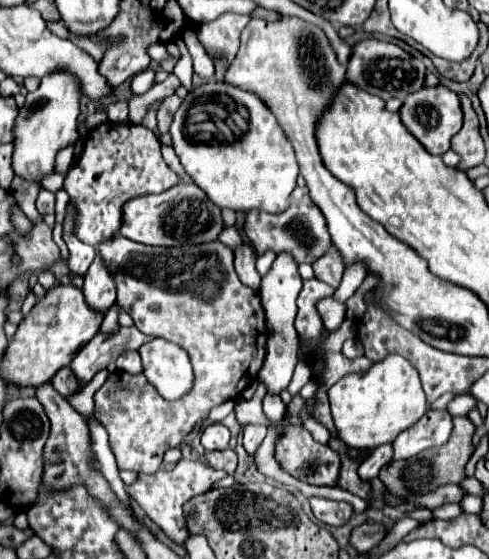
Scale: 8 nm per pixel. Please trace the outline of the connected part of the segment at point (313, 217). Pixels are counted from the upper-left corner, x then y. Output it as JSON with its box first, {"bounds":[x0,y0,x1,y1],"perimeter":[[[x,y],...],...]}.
{"bounds":[245,187,331,263],"perimeter":[[[295,187],[295,191],[291,193],[291,205],[283,213],[275,213],[273,215],[273,213],[259,211],[259,209],[249,211],[247,213],[247,221],[245,221],[245,233],[251,239],[251,245],[253,245],[257,255],[265,253],[267,249],[271,249],[275,253],[287,251],[299,263],[303,263],[303,261],[305,263],[313,263],[331,245],[331,237],[327,233],[325,217],[319,211],[319,207],[311,201],[307,187]]]}

